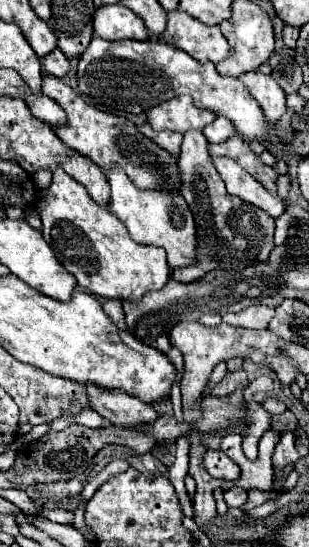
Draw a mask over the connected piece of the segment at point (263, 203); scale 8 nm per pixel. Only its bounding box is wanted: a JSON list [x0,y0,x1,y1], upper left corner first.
[213,158,285,218]

